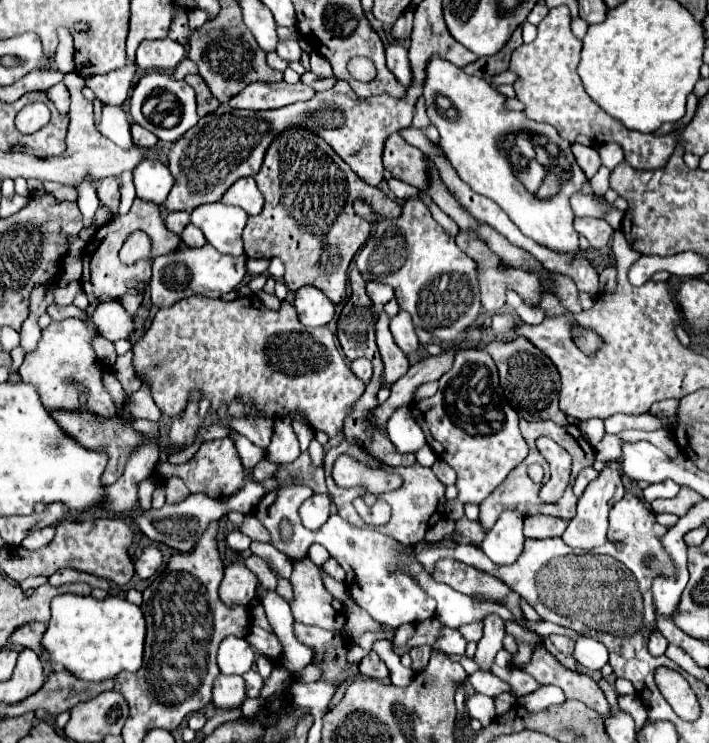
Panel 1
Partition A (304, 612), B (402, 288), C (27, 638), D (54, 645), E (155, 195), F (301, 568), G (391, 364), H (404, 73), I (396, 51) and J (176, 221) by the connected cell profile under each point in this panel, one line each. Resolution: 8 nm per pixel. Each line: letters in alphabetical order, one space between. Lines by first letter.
A F
B
C
D
E
G
H I
J

